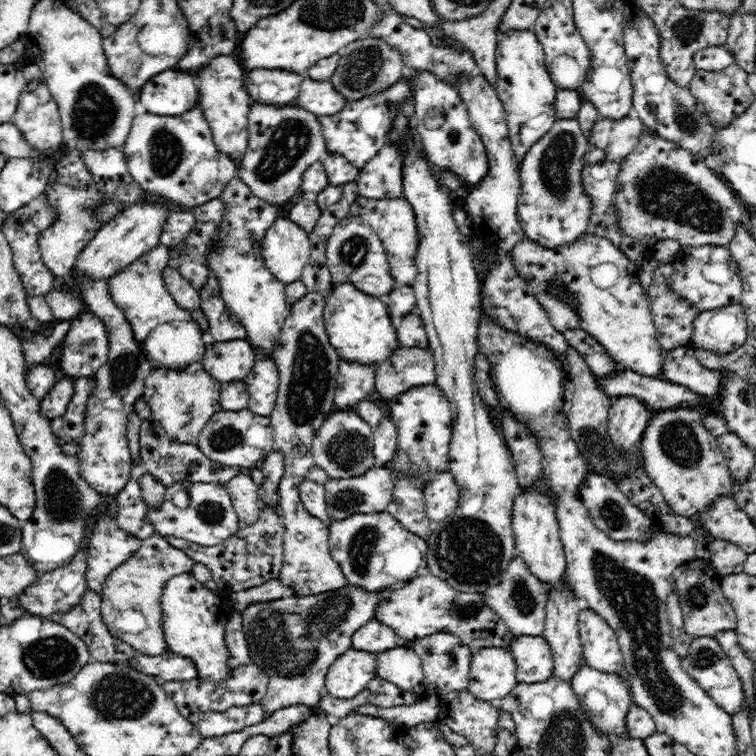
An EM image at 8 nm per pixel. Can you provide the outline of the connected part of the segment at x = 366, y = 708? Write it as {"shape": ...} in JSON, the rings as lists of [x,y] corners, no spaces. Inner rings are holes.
{"shape":[[[432,695],[426,699],[418,699],[408,706],[394,706],[394,708],[380,708],[374,704],[362,704],[355,713],[364,716],[382,718],[397,729],[414,728],[418,724],[436,722],[440,717],[440,699]]]}

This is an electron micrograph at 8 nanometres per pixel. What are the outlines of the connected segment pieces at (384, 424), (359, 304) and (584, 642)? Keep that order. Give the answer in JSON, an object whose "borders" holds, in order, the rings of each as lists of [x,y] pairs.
{"borders":[[[[385,410],[380,424],[374,428],[373,450],[376,467],[388,466],[394,460],[397,450],[397,436],[397,428],[392,422],[391,414]]],[[[334,282],[324,295],[325,331],[341,360],[377,367],[400,347],[397,325],[391,320],[388,306],[379,298],[358,290],[351,282]]],[[[583,605],[579,613],[579,635],[585,662],[594,670],[621,675],[624,656],[614,629],[587,605]]]]}

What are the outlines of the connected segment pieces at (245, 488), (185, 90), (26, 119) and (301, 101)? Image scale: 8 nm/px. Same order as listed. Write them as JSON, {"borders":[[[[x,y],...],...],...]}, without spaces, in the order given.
{"borders":[[[[238,474],[225,484],[235,511],[238,513],[240,526],[245,527],[257,522],[261,515],[262,506],[258,498],[259,486],[249,475]]],[[[166,69],[147,80],[137,99],[152,114],[178,116],[198,105],[197,87],[194,73]]],[[[44,79],[27,82],[11,120],[32,149],[61,149],[62,121]]],[[[306,76],[300,84],[296,97],[298,107],[305,108],[318,116],[332,116],[346,106],[346,97],[342,96],[331,81],[312,80]]]]}

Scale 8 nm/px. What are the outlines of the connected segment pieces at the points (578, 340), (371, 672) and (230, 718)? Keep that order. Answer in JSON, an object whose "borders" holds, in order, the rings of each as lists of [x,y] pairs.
{"borders":[[[[582,329],[564,331],[563,335],[567,339],[568,346],[575,348],[583,356],[597,377],[605,377],[616,369],[626,369],[618,365],[601,343],[596,342],[596,339],[586,331]]],[[[349,649],[328,669],[325,691],[336,698],[354,698],[361,694],[375,677],[377,677],[377,656]]],[[[260,703],[248,706],[232,706],[225,712],[204,712],[196,727],[203,738],[214,738],[245,730],[248,726],[265,721],[267,716]]]]}

